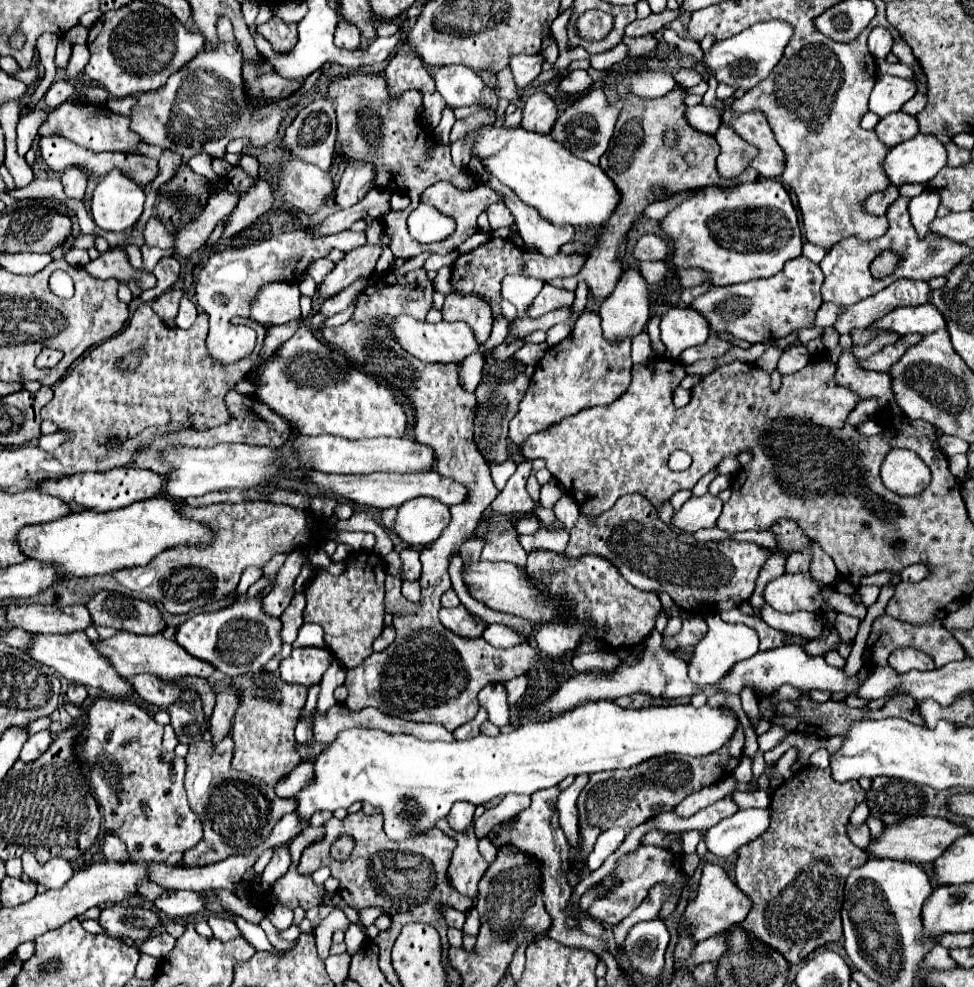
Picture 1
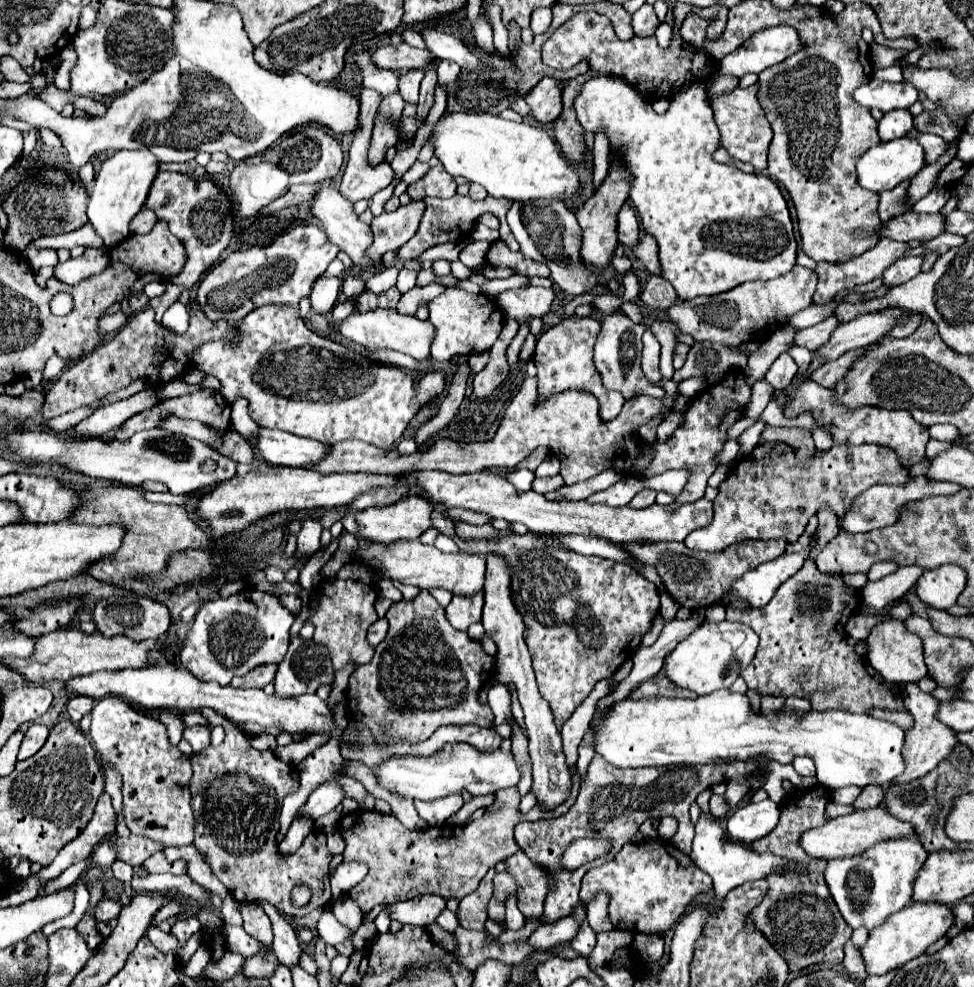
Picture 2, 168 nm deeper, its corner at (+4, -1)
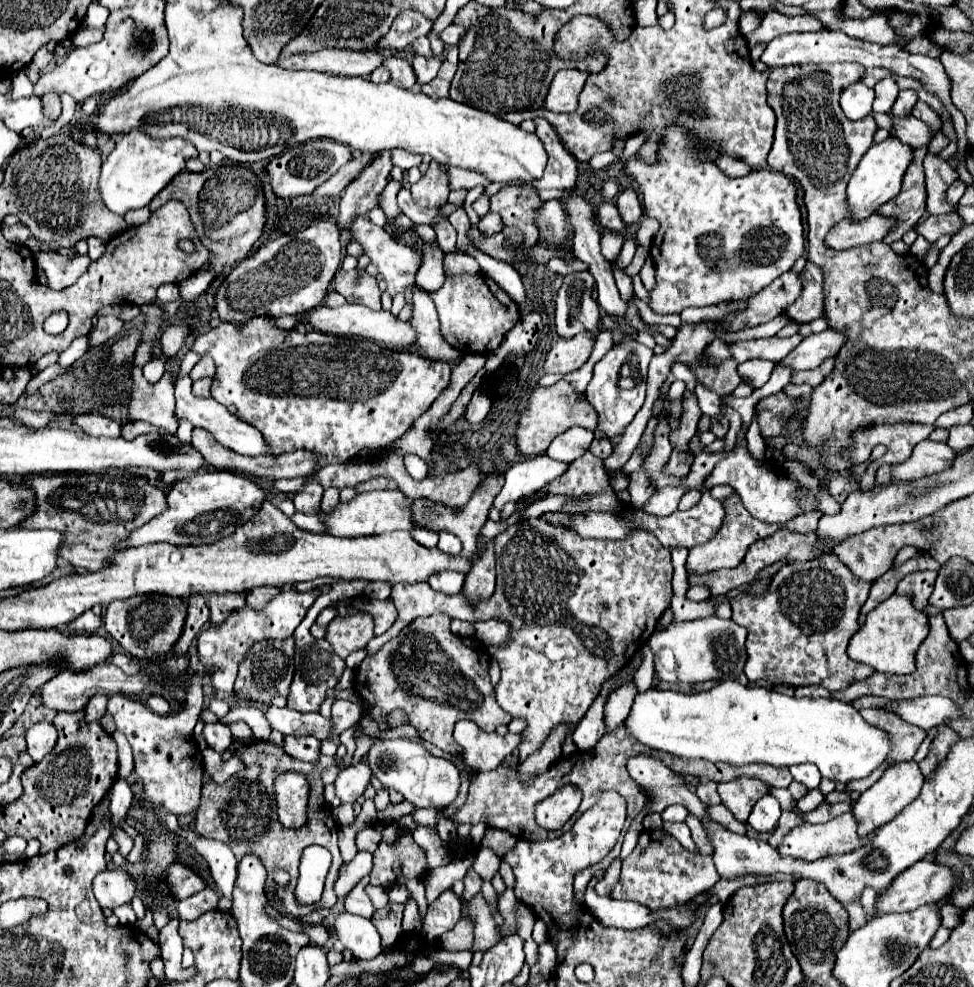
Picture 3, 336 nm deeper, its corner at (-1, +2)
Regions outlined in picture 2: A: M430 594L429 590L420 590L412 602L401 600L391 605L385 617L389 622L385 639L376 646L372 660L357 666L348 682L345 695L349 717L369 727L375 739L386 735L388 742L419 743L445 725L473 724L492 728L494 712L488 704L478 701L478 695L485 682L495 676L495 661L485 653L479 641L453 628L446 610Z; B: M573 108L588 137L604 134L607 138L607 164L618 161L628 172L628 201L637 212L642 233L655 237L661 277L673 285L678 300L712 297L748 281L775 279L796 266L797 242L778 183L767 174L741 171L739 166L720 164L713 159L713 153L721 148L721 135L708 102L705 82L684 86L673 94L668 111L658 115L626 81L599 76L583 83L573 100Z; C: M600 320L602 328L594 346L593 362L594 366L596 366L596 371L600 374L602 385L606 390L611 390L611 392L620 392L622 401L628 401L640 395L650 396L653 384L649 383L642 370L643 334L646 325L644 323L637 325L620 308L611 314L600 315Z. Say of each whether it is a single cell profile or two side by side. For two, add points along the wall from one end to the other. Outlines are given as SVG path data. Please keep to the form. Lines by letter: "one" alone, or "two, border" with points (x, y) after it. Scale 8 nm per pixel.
A: one
B: one
C: one

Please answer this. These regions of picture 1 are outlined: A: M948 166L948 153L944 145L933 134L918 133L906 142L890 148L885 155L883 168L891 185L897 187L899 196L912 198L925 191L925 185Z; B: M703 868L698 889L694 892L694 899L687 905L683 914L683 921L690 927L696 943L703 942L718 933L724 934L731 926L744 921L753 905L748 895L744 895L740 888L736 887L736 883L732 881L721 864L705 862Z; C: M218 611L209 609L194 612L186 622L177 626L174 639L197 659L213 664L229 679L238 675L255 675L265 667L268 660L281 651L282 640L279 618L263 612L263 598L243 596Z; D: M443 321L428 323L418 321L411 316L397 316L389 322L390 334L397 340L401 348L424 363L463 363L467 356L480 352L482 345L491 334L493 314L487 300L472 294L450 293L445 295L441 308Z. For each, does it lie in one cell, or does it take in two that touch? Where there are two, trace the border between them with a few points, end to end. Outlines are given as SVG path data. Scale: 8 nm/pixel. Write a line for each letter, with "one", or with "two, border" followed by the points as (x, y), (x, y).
A: two, border (924, 185), (921, 183), (902, 183), (897, 187)
B: one
C: one
D: two, border (443, 321), (462, 320), (471, 328), (476, 339), (482, 343)

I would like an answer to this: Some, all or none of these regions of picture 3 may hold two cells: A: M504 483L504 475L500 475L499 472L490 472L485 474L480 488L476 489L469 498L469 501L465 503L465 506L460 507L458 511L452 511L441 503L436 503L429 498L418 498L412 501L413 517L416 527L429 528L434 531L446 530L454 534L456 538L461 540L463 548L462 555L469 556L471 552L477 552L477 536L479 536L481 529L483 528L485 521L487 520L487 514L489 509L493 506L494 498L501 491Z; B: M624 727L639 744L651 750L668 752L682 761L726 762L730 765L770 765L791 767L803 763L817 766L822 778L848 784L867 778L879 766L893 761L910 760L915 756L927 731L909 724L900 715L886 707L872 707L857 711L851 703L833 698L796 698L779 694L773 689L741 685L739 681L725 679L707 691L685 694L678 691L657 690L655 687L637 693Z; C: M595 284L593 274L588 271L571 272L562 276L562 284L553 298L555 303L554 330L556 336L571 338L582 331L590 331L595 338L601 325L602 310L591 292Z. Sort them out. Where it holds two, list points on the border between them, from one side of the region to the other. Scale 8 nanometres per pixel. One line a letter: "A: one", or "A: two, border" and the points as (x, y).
A: one
B: two, border (860, 711), (859, 713), (870, 724), (883, 728), (891, 735), (890, 759)
C: one

